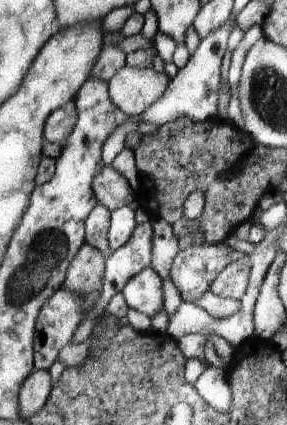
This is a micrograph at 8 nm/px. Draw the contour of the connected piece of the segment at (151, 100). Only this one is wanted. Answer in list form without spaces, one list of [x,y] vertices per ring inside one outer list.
[[[125,65],[109,82],[109,96],[130,117],[141,116],[161,100],[172,80],[154,67]]]

